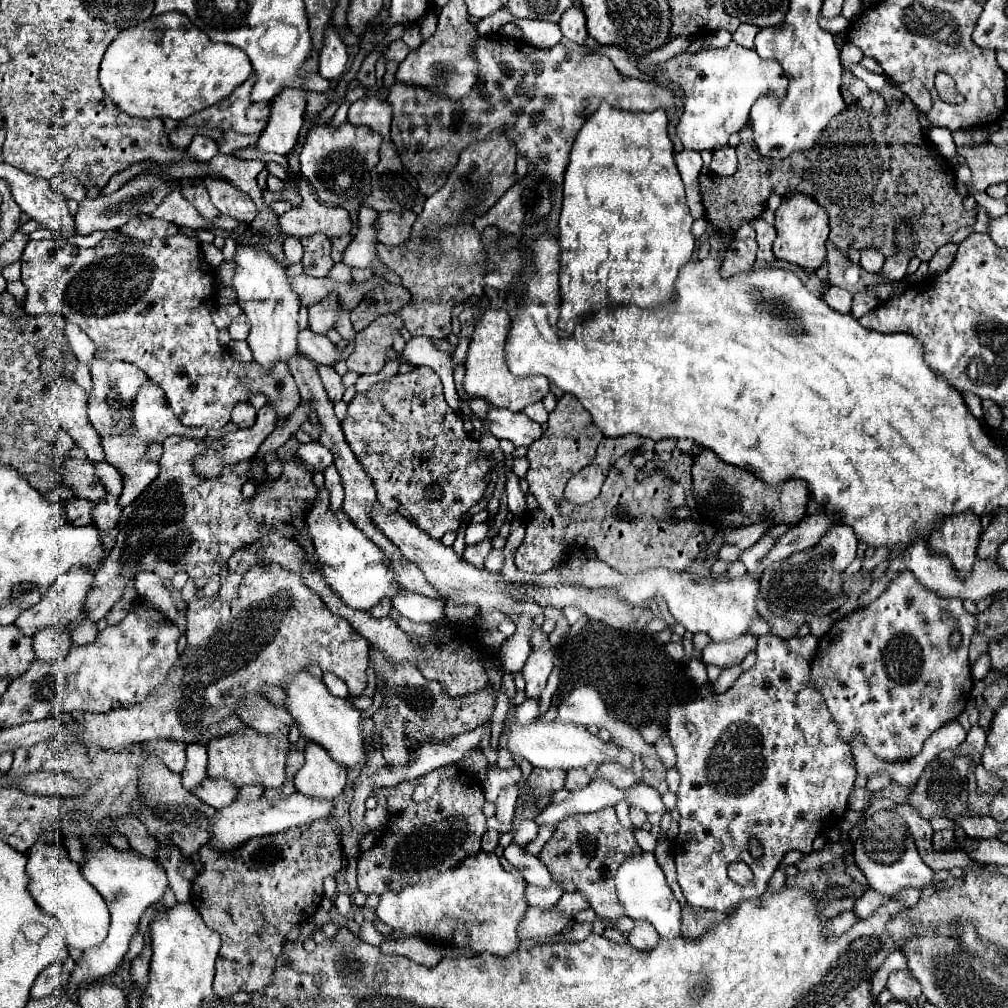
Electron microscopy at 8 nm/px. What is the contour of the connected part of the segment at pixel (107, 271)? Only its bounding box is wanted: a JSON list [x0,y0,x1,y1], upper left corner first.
[20,233,300,429]

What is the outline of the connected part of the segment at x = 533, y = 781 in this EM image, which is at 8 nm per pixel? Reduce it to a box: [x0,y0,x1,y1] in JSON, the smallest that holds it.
[518,769,566,819]

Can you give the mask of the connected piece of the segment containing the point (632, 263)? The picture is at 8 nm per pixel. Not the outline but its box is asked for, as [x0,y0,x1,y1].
[558,101,694,337]

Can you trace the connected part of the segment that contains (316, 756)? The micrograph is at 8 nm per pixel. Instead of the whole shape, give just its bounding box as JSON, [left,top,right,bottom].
[294,743,346,799]

